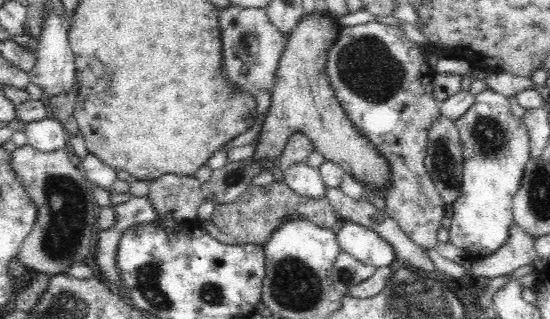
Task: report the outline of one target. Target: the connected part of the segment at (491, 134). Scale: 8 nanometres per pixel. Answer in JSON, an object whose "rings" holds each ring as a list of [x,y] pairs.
{"rings":[[[489,88],[476,94],[473,106],[454,123],[458,128],[463,176],[461,196],[458,196],[457,200],[453,202],[454,213],[448,241],[463,249],[472,259],[487,259],[495,254],[497,249],[504,247],[508,236],[511,235],[511,226],[515,223],[512,198],[521,186],[525,165],[531,158],[530,138],[522,117],[515,116],[511,110],[511,99]]]}

